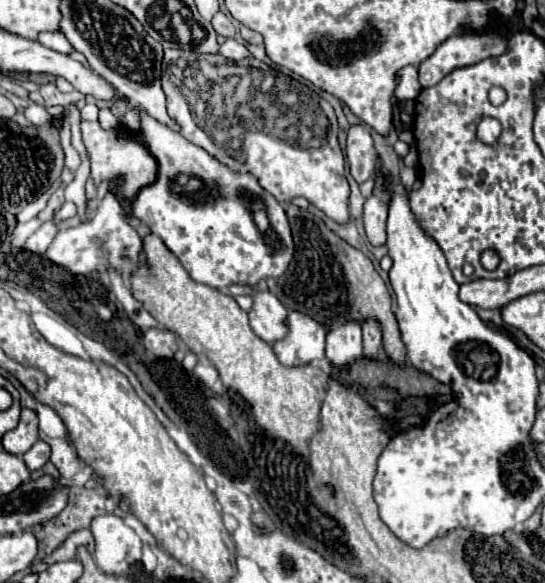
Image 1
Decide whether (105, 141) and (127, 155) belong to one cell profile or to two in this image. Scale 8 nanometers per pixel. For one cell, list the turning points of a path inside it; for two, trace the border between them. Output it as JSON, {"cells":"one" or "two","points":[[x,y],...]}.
{"cells":"one","points":[[116,148]]}

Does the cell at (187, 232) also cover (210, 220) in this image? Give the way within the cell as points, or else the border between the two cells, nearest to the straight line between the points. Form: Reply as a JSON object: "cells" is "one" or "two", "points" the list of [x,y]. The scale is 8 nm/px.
{"cells":"one","points":[[198,227]]}

